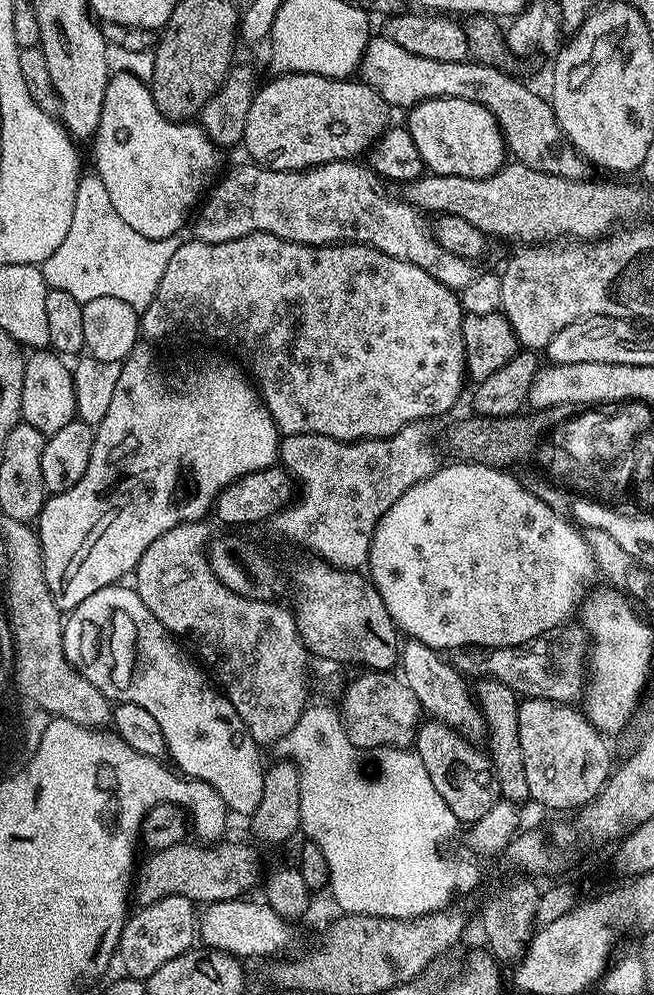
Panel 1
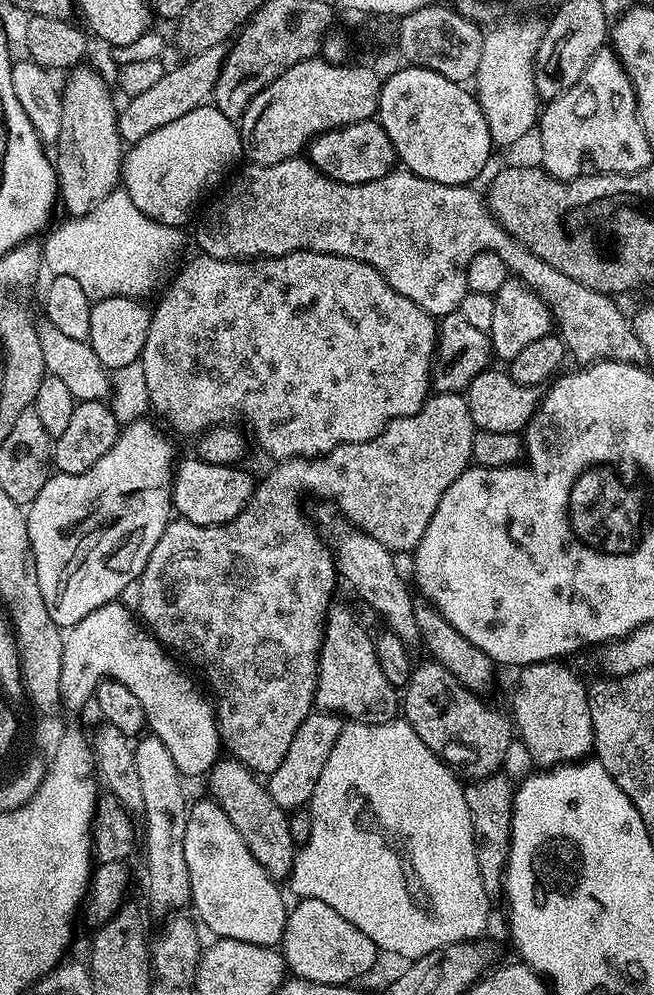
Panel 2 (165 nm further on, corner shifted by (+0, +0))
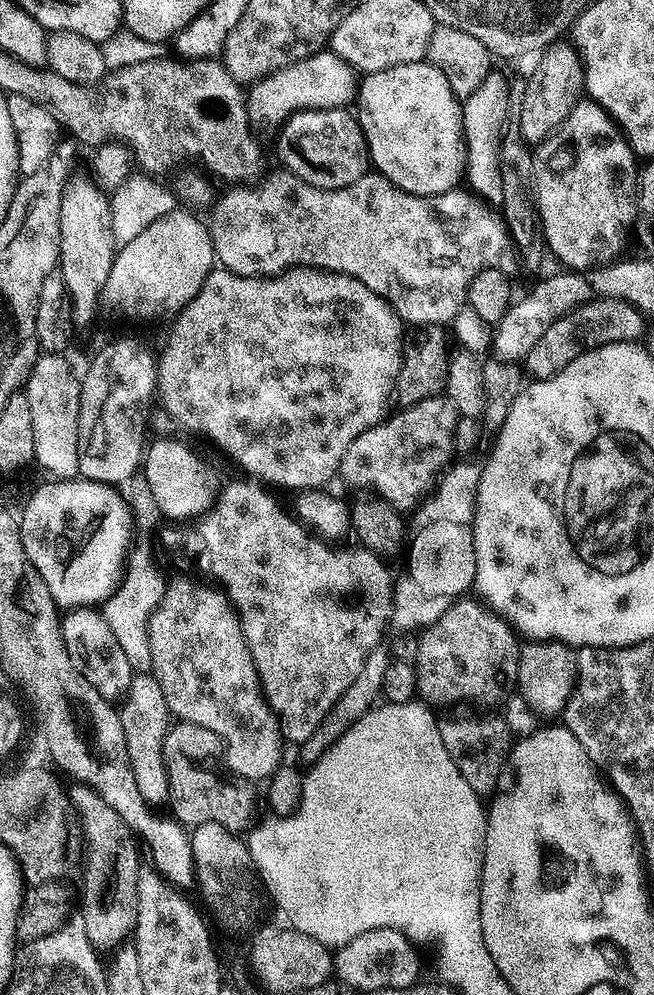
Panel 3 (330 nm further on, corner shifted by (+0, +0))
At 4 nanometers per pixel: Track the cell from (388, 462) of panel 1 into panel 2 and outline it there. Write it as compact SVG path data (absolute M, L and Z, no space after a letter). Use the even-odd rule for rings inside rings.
M442 392L439 394L429 395L428 399L425 400L424 405L417 410L414 414L409 416L400 416L396 420L392 420L384 429L380 431L374 438L370 438L366 442L361 444L337 444L334 450L330 450L324 456L313 456L311 458L306 456L296 456L292 460L281 460L268 472L268 477L264 481L257 483L255 485L250 502L242 510L242 514L238 514L238 518L234 518L229 524L219 524L218 526L198 526L194 522L189 520L182 520L179 518L169 519L166 530L162 530L162 538L158 538L158 543L154 546L154 550L150 550L150 558L146 562L146 566L142 570L142 574L139 578L140 586L140 607L138 609L138 616L141 621L146 625L148 632L152 636L156 637L157 640L164 646L164 648L171 650L173 653L181 652L186 659L192 664L197 664L198 667L204 671L204 676L208 679L208 684L212 687L211 695L214 697L214 709L216 715L216 724L219 728L220 739L222 741L223 747L228 748L235 759L241 760L244 763L245 768L249 768L252 772L259 774L261 777L267 778L270 774L274 774L274 770L278 770L278 766L282 766L282 758L286 758L286 750L290 750L290 742L294 742L294 734L298 734L298 726L302 726L304 719L312 713L314 710L314 705L316 703L316 687L318 686L318 670L320 669L320 647L324 641L324 626L328 618L328 609L333 607L334 600L332 600L332 591L336 588L336 580L338 584L338 571L336 569L336 560L332 556L331 547L321 537L318 535L317 529L313 527L310 523L308 525L308 520L306 517L300 513L300 495L303 492L309 492L312 496L320 496L321 501L335 504L340 515L348 521L349 524L353 524L354 527L359 528L360 531L365 532L370 538L374 538L374 542L382 542L382 546L389 548L393 554L401 554L400 552L411 553L419 544L422 534L426 534L426 526L430 526L430 518L434 518L434 510L438 510L438 502L442 502L442 494L446 494L446 490L450 490L450 486L454 481L462 475L463 472L467 470L472 464L472 439L474 434L477 432L477 428L474 426L474 422L470 418L470 406L468 405L467 395L461 394L459 392Z

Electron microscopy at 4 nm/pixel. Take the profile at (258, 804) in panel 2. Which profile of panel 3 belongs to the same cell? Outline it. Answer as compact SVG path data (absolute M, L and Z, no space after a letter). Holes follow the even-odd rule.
M173 723L164 743L164 765L168 775L167 807L172 808L171 815L185 826L213 820L227 825L229 831L236 834L241 831L239 828L251 829L257 819L256 792L252 789L255 787L241 776L208 768L208 760L219 761L221 756L222 745L214 730L206 730L197 724Z

